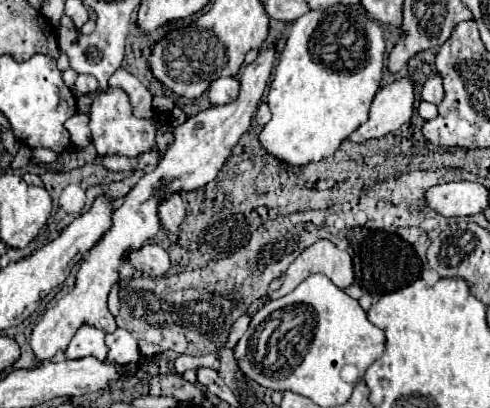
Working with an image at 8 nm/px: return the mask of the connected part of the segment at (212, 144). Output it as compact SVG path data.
M274 49L264 51L252 65L248 65L240 77L240 95L236 101L224 107L210 107L200 111L198 115L186 119L182 125L174 129L174 143L168 147L166 155L158 163L156 169L148 171L134 189L122 199L120 207L114 209L112 227L102 235L102 239L88 251L86 259L80 263L76 285L68 291L54 307L50 307L44 317L36 323L30 345L38 361L52 359L60 349L66 349L76 331L82 325L90 325L102 329L104 333L116 331L116 319L108 311L108 293L120 281L120 267L128 263L126 255L130 251L138 251L150 237L154 237L160 229L158 207L162 205L162 191L196 191L206 183L214 181L218 171L224 167L226 159L232 155L234 143L250 129L256 107L264 95L270 73L274 65Z

